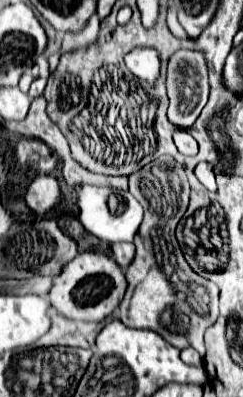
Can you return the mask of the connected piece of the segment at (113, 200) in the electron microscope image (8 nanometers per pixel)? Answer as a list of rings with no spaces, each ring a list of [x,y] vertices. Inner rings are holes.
[[[82,186],[80,190],[80,196],[78,196],[78,206],[80,206],[80,222],[82,226],[98,236],[100,240],[108,242],[111,245],[114,243],[133,243],[134,236],[138,234],[138,228],[140,228],[140,222],[142,222],[142,216],[144,216],[144,208],[138,204],[138,200],[130,194],[130,192],[124,192],[124,190],[114,190],[114,188],[98,188],[98,186]]]

